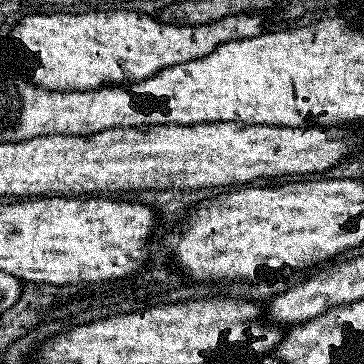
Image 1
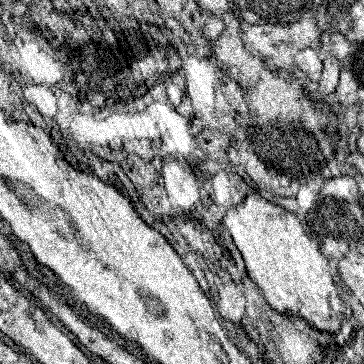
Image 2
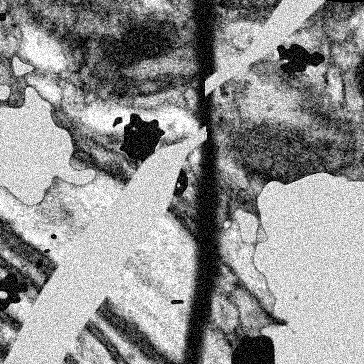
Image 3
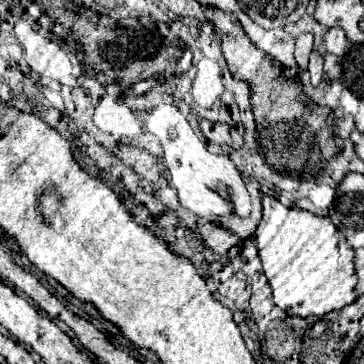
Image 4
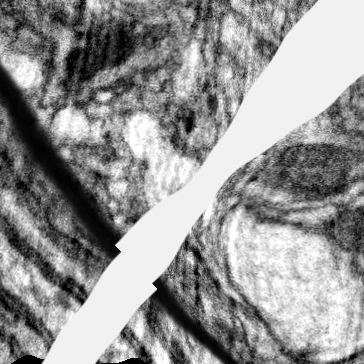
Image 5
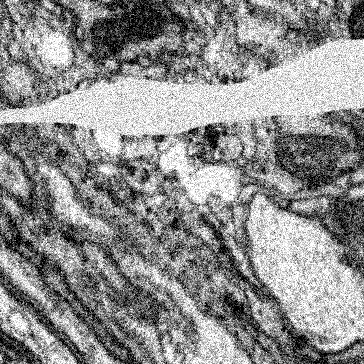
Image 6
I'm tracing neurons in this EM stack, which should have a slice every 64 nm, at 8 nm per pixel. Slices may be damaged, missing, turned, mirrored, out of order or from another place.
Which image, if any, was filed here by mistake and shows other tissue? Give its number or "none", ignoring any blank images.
1

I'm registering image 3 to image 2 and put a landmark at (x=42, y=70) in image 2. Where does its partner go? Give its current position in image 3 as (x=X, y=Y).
(x=43, y=61)

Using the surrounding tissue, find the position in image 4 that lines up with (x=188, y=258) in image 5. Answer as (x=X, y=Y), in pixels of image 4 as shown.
(x=223, y=237)

